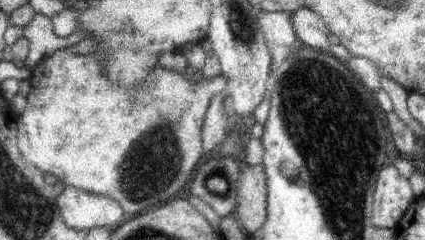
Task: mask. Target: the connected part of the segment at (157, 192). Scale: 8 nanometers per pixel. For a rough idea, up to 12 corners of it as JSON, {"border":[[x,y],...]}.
{"border":[[63,48],[31,70],[27,163],[127,214],[201,161],[224,76],[103,86]]}

